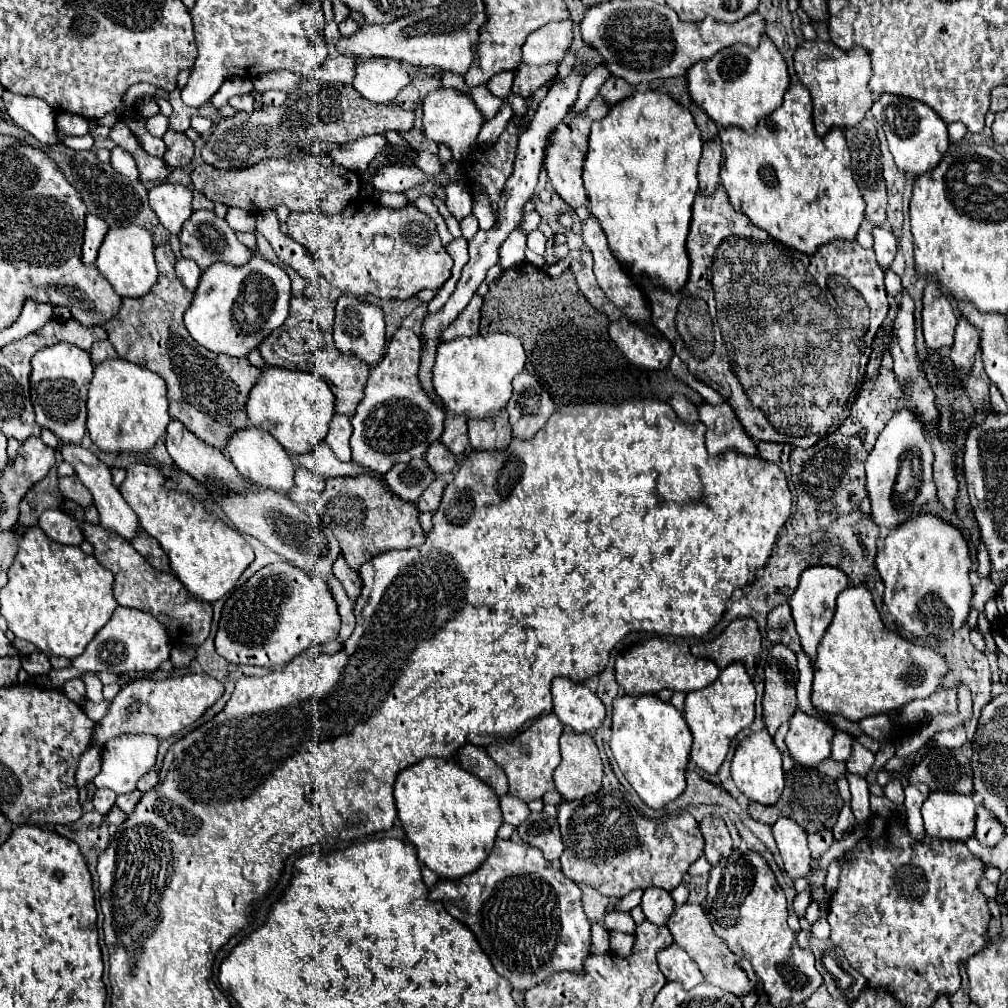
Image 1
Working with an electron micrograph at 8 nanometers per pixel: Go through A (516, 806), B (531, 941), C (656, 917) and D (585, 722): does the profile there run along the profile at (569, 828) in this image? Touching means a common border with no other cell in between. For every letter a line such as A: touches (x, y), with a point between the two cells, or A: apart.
A: apart
B: touches (567, 876)
C: touches (658, 887)
D: apart

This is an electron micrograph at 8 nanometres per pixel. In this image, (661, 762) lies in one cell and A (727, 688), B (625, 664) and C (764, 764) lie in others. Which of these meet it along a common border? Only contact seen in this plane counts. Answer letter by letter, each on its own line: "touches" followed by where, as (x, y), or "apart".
A: touches (691, 734)
B: touches (641, 695)
C: apart

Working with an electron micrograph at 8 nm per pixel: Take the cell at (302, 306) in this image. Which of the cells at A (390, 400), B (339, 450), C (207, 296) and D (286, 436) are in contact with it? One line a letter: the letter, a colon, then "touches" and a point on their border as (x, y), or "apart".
A: touches (362, 394)
B: touches (343, 414)
C: touches (279, 325)
D: touches (315, 374)

